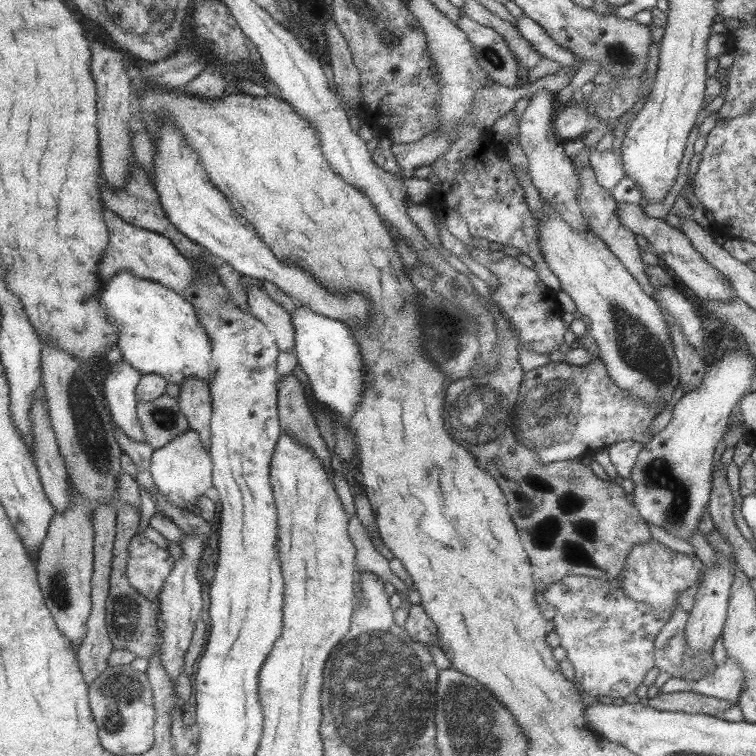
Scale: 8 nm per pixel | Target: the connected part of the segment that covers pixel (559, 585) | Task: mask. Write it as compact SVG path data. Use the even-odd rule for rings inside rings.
M619 574L609 580L569 575L542 592L543 598L555 608L552 631L559 637L559 647L566 653L566 660L575 671L574 680L589 697L626 699L625 694L633 693L645 672L654 667L653 642L672 613L671 609L654 609L645 601L631 599L623 592L622 584Z

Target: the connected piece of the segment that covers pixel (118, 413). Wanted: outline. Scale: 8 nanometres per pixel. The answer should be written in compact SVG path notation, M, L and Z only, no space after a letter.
M122 360L111 364L102 382L111 420L128 439L136 442L145 440L136 416L137 400L134 393L141 375Z

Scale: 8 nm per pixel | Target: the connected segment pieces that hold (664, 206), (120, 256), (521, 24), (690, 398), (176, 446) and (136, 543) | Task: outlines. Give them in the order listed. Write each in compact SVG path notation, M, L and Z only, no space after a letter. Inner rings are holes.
M693 126L689 131L689 136L687 136L687 144L685 144L685 148L683 149L683 156L681 162L679 163L679 172L675 179L675 182L670 188L666 197L661 202L655 204L647 203L647 205L643 209L641 209L645 216L664 220L667 214L669 214L673 202L675 202L677 196L682 190L682 187L687 181L689 161L694 155L693 146L695 143L694 141L697 138L698 127L699 126Z
M109 210L103 212L103 221L110 236L107 248L103 251L102 258L99 259L98 272L103 283L108 282L113 275L119 274L119 271L129 271L131 275L143 280L165 285L180 296L183 296L182 293L194 284L197 272L193 264L178 251L168 237L147 229L136 228Z
M525 15L519 16L515 28L541 56L558 62L561 69L575 65L575 55L555 44L535 21Z
M744 350L725 352L721 359L706 366L701 384L685 392L674 404L667 426L643 444L631 469L632 502L647 524L687 540L697 530L699 518L710 502L713 477L711 458L715 446L725 436L727 419L735 403L751 384L755 358Z
M189 429L171 439L165 446L154 449L148 469L157 491L179 509L197 504L205 490L213 485L213 461L199 434Z
M135 534L129 541L127 560L127 582L141 596L147 596L153 604L158 604L159 591L174 566L171 555L141 534Z

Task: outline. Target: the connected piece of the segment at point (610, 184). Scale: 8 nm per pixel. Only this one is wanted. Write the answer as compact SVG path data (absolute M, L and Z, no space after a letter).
M612 148L607 152L592 150L587 162L601 189L612 191L624 176L622 160Z

